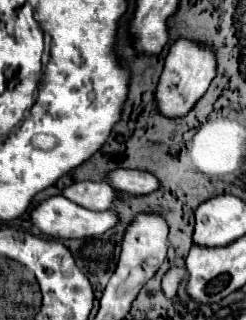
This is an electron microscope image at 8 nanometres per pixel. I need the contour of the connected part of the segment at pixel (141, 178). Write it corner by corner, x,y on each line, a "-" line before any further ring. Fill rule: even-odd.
114,170
108,174
108,180
116,190
128,194
152,194
160,188
158,178
144,170

